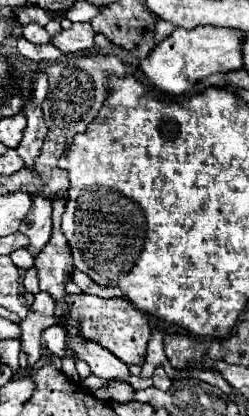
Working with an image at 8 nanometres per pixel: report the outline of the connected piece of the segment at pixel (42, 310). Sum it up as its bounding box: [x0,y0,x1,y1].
[19,292,53,368]

